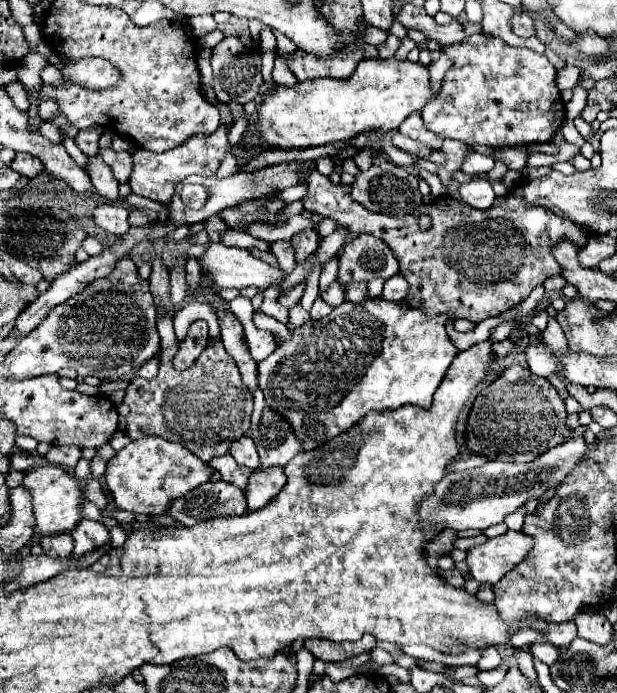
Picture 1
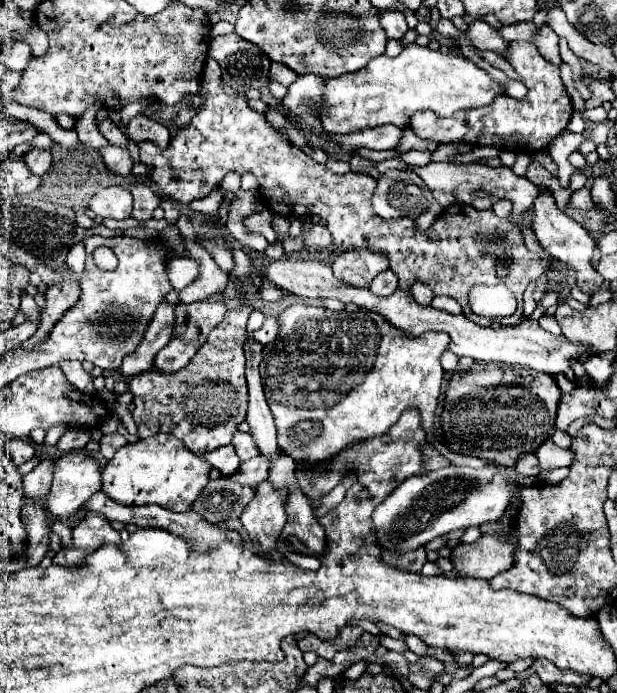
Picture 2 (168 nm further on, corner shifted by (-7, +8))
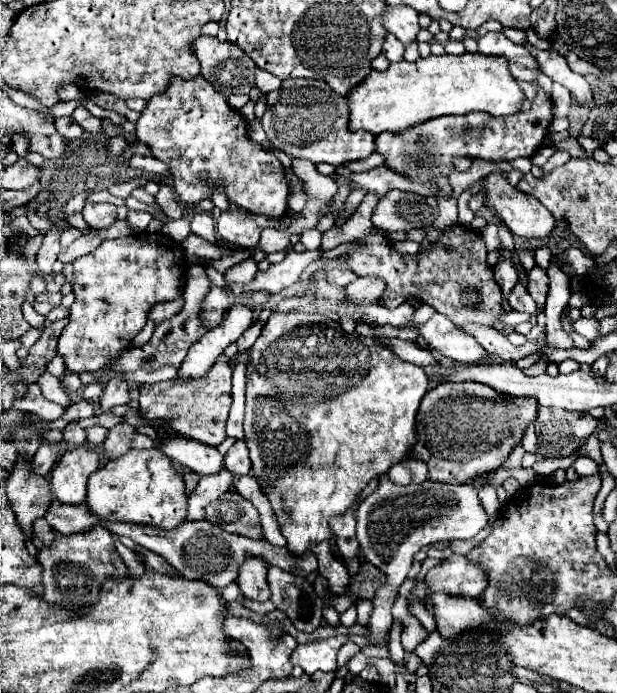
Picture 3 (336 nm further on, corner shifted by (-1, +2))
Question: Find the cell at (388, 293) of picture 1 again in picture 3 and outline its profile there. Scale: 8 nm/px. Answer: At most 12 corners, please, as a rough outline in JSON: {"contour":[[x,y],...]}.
{"contour":[[358,278],[346,286],[354,302],[374,302],[386,290],[380,278]]}

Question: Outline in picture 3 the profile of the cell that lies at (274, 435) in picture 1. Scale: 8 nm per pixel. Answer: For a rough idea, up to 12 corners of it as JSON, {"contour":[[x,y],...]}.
{"contour":[[228,470],[202,476],[188,496],[186,522],[204,520],[204,508],[234,480]]}

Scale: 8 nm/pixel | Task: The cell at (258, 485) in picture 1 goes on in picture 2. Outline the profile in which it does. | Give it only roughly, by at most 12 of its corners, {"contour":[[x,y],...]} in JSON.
{"contour":[[268,480],[240,516],[254,552],[274,548],[286,524],[284,492]]}

